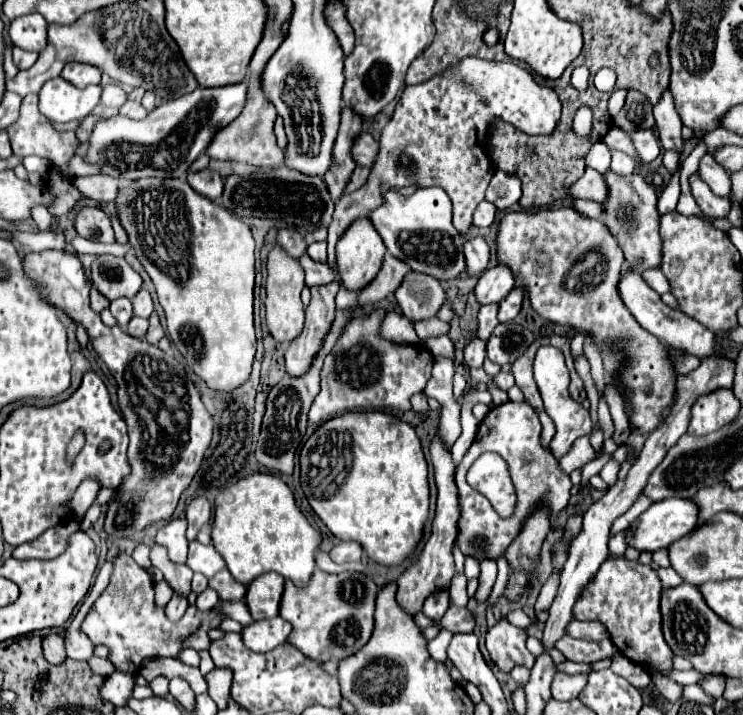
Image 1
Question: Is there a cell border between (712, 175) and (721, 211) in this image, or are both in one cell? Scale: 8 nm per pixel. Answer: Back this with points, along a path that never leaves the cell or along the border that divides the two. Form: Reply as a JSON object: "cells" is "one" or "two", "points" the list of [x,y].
{"cells":"two","points":[[698,172],[700,178],[705,181],[713,193],[716,193],[716,196],[729,199]]}

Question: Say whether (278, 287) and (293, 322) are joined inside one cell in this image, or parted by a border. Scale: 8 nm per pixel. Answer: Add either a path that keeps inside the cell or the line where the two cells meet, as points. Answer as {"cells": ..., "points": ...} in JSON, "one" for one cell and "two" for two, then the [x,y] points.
{"cells":"one","points":[[287,322]]}

